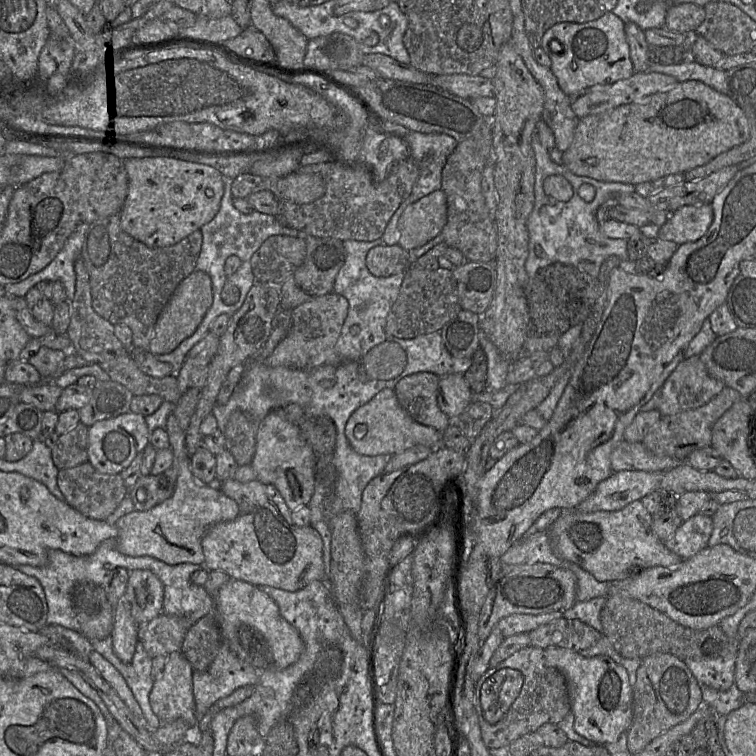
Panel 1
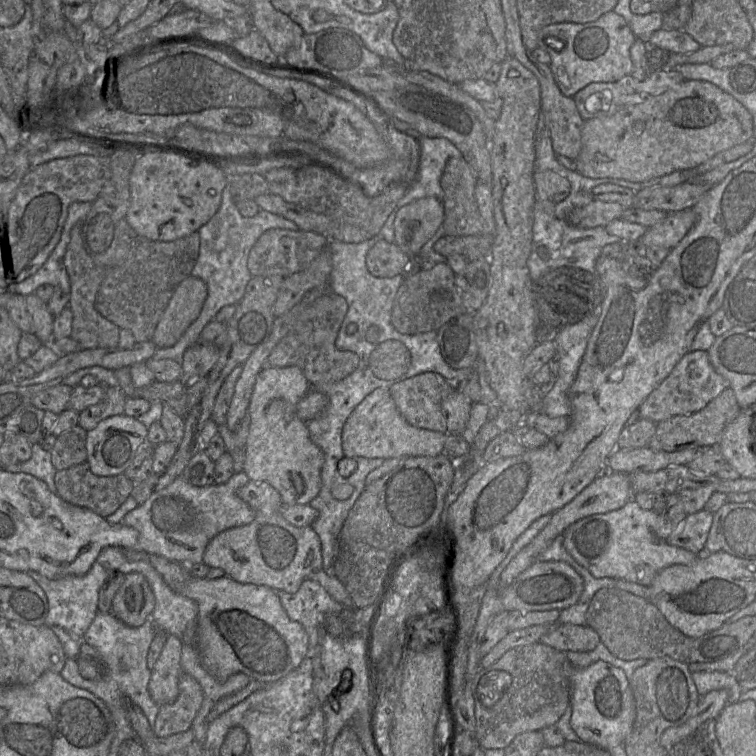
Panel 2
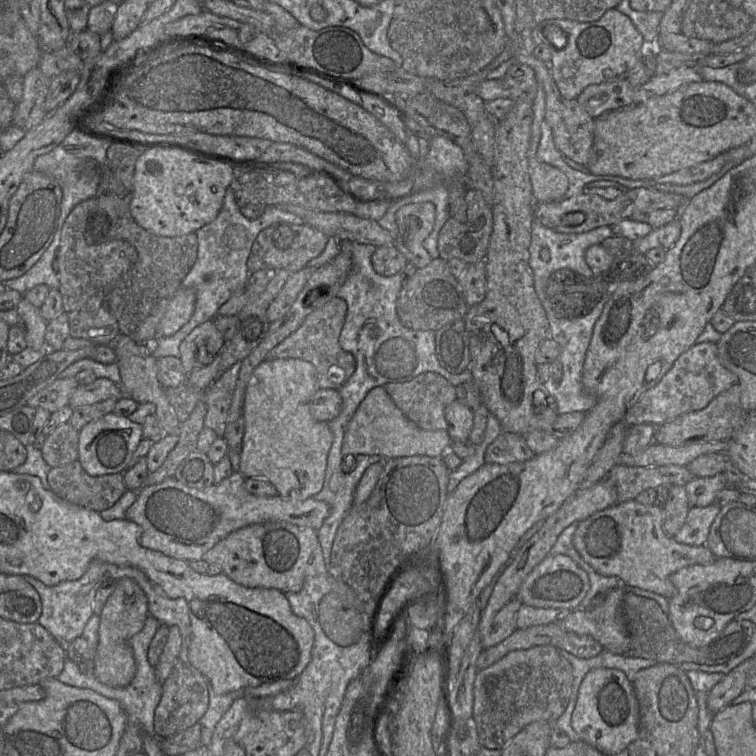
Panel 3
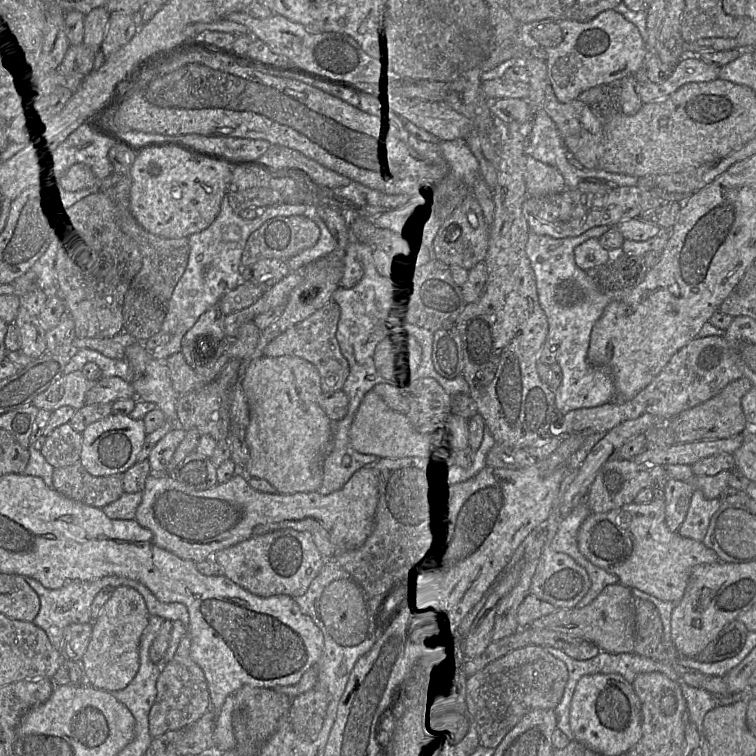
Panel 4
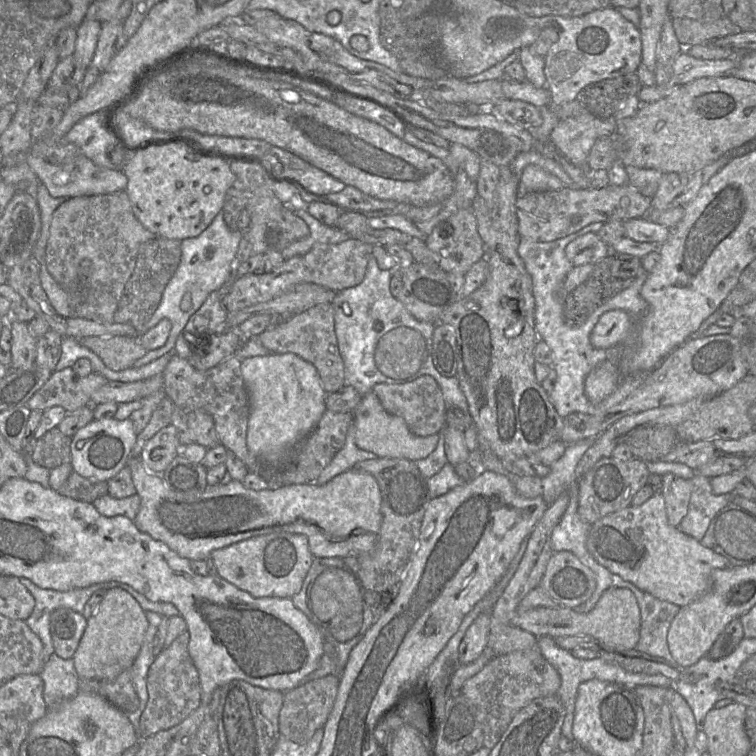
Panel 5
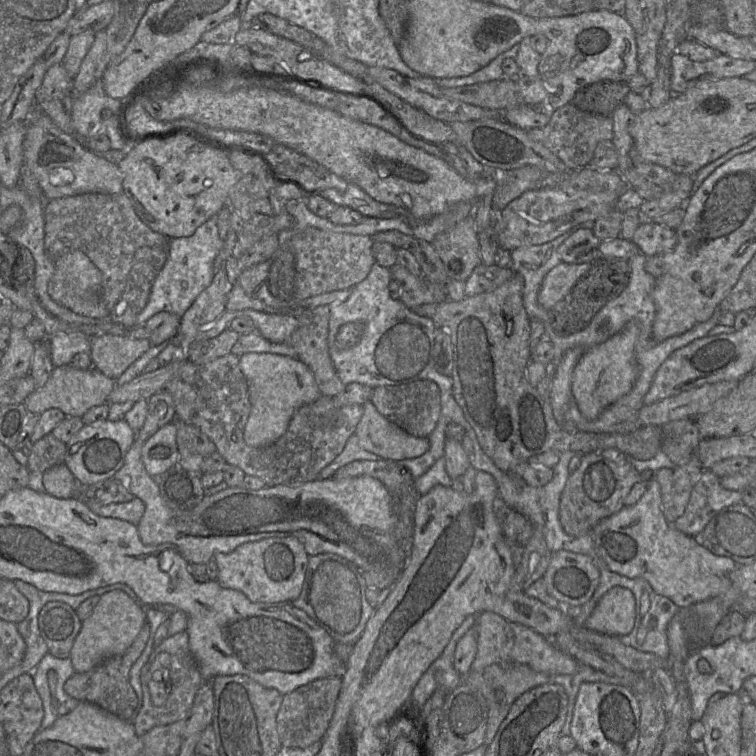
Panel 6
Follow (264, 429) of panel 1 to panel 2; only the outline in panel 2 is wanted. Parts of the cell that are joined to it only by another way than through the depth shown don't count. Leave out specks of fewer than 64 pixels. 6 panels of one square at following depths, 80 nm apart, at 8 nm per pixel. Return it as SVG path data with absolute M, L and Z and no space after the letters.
M297 366L263 368L256 378L247 410L250 425L243 472L252 481L269 483L279 492L285 505L309 504L321 489L321 469L325 460L324 453L311 440L307 423L298 418L296 414L298 402L310 389L310 383Z

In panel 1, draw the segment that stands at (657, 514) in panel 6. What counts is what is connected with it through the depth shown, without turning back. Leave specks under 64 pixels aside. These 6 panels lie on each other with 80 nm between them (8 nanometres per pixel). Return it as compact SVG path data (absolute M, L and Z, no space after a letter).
M636 500L618 511L596 511L583 513L575 509L563 511L558 519L548 529L548 537L553 552L561 559L573 562L589 572L600 582L623 580L633 573L655 566L676 566L683 559L670 551L652 529L654 516Z

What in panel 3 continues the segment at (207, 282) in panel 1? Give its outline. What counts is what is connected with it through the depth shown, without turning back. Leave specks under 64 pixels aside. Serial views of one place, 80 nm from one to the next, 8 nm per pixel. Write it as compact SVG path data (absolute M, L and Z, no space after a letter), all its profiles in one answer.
M180 286L157 326L157 337L172 336L192 317L196 302L194 289Z

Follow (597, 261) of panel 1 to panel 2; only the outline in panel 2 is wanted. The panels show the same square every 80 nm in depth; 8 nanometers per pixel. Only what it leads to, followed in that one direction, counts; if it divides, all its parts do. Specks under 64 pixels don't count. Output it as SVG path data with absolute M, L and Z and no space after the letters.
M546 127L542 134L535 132L535 171L552 170L559 175L567 178L571 185L569 196L559 203L541 200L536 195L533 216L533 239L531 254L527 260L532 282L537 281L544 273L562 266L576 267L592 274L596 272L596 261L602 254L602 249L612 243L622 243L624 241L617 236L610 235L605 227L595 227L589 229L580 229L571 226L567 222L568 214L575 208L584 207L596 199L593 188L602 184L615 184L621 187L629 188L634 192L643 189L642 183L616 178L587 178L576 170L570 170L562 165L556 158L556 153L552 147L549 129Z

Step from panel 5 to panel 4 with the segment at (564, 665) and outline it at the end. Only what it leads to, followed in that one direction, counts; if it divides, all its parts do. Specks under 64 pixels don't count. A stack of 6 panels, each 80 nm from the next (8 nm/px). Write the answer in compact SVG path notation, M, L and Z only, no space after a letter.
M542 646L552 654L557 659L563 661L568 669L568 680L564 689L563 697L555 709L557 715L557 729L561 730L568 739L572 741L575 740L575 736L570 728L570 711L571 711L571 703L574 695L575 688L577 686L578 681L585 675L588 674L620 674L623 676L629 683L633 683L635 678L641 673L654 672L658 671L665 674L668 678L677 682L684 682L679 675L675 672L673 667L668 664L661 663L660 661L646 658L644 656L637 655L635 653L621 653L621 654L612 654L606 651L601 651L596 657L593 657L588 660L576 660L569 655L563 649L551 647L551 646Z

